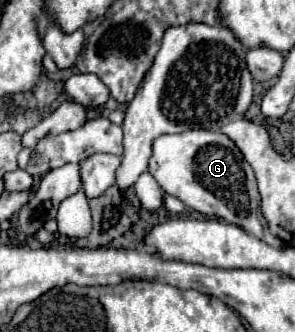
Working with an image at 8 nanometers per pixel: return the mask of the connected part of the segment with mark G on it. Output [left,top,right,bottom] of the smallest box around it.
[148,132,266,240]

